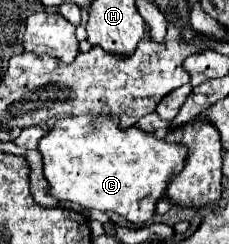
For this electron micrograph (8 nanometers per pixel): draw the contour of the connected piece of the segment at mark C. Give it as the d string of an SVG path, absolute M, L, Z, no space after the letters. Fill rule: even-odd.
M87 116L57 120L39 140L37 150L43 156L43 176L49 184L49 194L87 210L117 212L133 224L151 220L157 200L165 196L167 180L183 168L187 154L185 146L159 140L135 126L119 128L113 118L91 124Z

